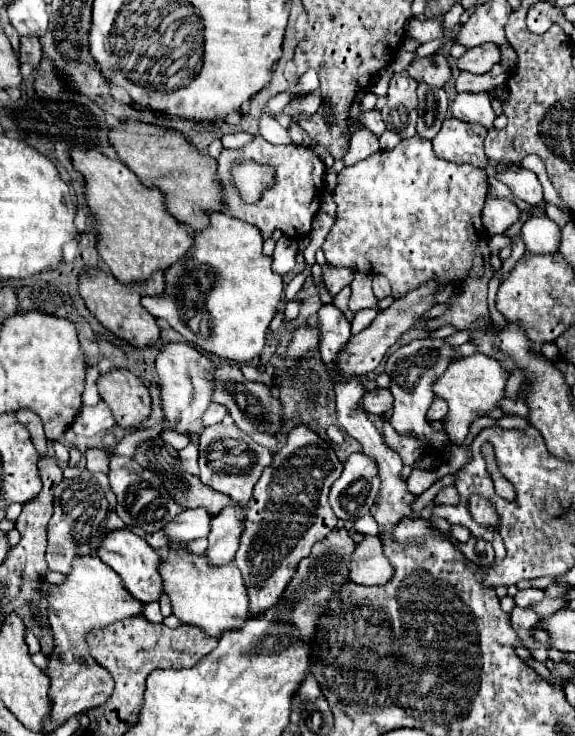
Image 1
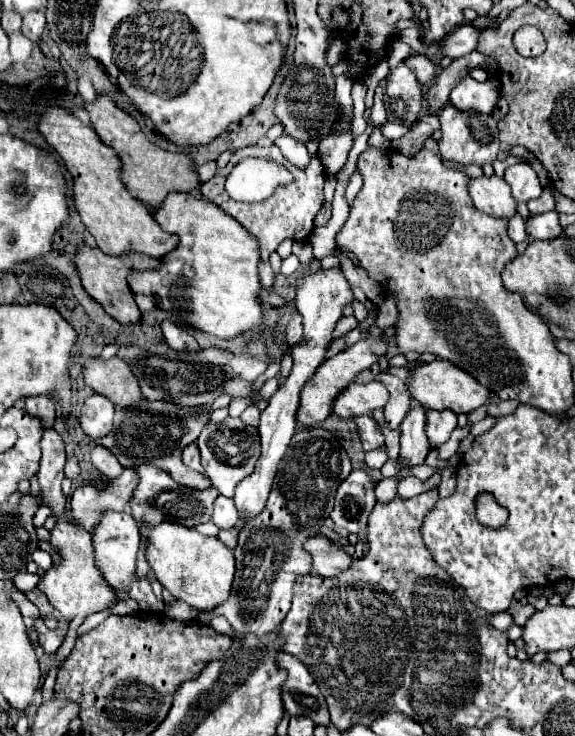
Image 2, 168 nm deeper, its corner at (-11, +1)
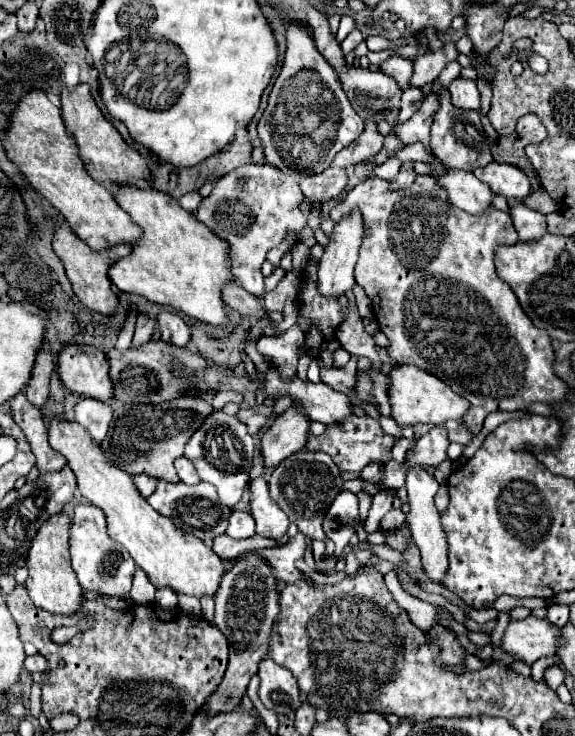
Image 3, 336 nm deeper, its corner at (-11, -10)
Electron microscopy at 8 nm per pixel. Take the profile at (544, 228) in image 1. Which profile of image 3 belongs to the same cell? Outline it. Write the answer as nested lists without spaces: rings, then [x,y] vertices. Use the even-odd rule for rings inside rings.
[[[521,203],[513,205],[509,213],[513,217],[515,231],[519,233],[519,241],[539,241],[547,233],[547,217],[543,213],[537,213]]]

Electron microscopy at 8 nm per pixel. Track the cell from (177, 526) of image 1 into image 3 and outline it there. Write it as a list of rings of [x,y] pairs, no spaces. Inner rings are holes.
[[[235,509],[229,515],[229,527],[225,533],[233,539],[251,537],[251,535],[255,535],[255,519],[251,519],[251,513]]]

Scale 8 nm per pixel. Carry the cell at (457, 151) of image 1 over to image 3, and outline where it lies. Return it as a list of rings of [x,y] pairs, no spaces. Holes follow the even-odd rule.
[[[433,83],[433,89],[441,97],[441,107],[435,113],[435,121],[431,127],[431,151],[433,155],[445,163],[447,167],[463,169],[463,171],[473,171],[477,167],[485,167],[487,163],[493,163],[493,155],[489,149],[489,137],[481,125],[479,113],[477,111],[461,111],[453,107],[447,89],[439,83]]]

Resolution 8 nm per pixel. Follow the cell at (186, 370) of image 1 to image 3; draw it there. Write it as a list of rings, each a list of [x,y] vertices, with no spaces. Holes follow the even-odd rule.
[[[161,311],[157,315],[157,323],[159,323],[159,331],[161,331],[161,341],[177,345],[177,347],[185,347],[189,343],[191,329],[177,313]]]

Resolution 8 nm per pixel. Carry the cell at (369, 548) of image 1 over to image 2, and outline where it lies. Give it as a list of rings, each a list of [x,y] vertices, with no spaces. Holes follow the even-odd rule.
[[[317,534],[311,536],[305,544],[303,550],[311,554],[311,572],[319,574],[323,578],[333,578],[339,572],[345,572],[349,564],[353,562],[341,548],[337,548],[333,542],[329,542],[325,536]]]

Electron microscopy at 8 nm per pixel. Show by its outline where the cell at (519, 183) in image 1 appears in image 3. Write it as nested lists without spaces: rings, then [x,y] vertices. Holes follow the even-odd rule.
[[[489,163],[487,167],[475,169],[473,175],[487,183],[493,193],[503,195],[507,201],[523,201],[531,193],[531,183],[527,175],[515,165]]]

